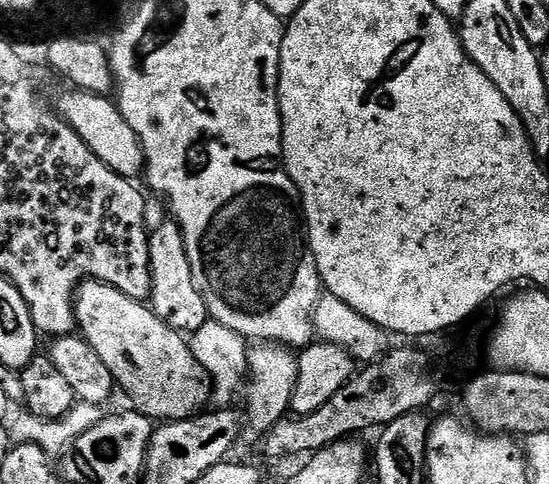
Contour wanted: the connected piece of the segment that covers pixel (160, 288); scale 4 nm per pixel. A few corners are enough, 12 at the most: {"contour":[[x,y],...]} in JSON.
{"contour":[[175,220],[151,231],[150,305],[170,328],[210,321]]}

